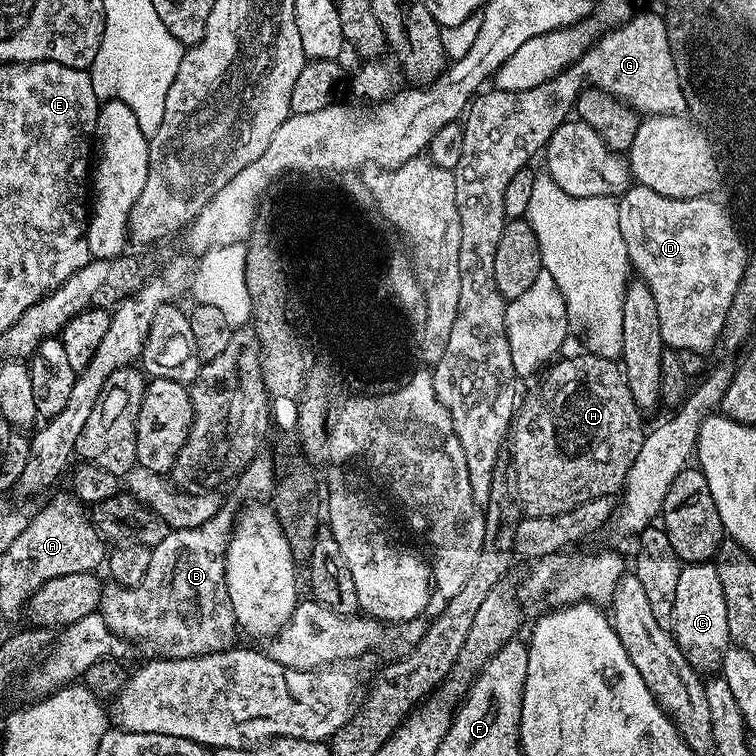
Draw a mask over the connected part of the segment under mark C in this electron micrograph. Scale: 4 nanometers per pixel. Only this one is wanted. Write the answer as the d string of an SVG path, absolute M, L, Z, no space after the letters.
M688 562L680 569L678 594L670 617L670 632L680 647L689 667L701 672L721 667L724 654L730 648L726 604L720 589L720 570L712 562Z

